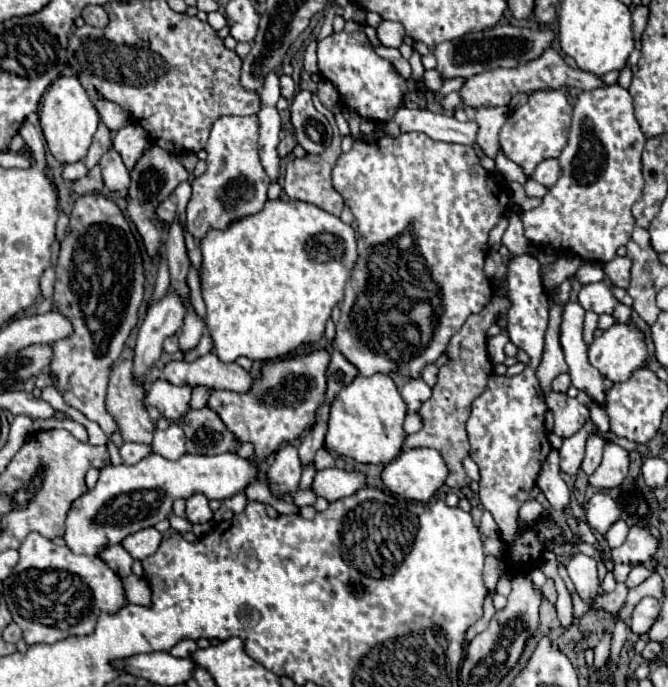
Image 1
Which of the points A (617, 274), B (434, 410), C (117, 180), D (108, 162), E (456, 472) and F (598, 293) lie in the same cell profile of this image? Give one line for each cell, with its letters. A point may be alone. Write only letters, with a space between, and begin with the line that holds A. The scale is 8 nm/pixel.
A
B E
C D
F

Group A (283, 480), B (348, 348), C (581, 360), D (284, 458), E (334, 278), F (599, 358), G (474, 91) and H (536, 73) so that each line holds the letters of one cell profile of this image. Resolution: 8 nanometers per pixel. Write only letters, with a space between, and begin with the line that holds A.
A D
B
C
E
F
G H

